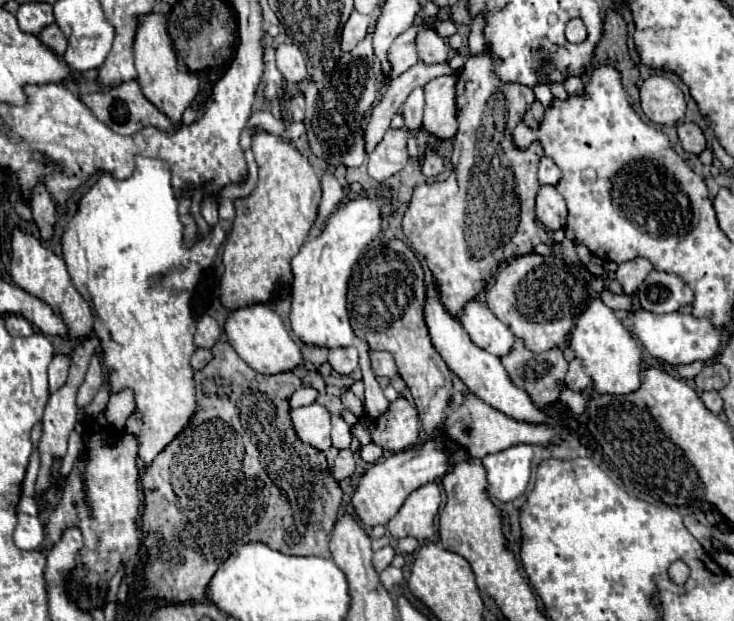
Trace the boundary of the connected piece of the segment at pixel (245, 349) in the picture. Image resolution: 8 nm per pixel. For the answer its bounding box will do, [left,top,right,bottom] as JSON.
[224,303,302,375]

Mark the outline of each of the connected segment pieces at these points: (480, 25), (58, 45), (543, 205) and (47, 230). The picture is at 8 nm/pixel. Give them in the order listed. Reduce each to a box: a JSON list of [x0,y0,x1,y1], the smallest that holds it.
[[470,15,486,55],[38,23,66,55],[536,185,568,231],[32,181,56,239]]

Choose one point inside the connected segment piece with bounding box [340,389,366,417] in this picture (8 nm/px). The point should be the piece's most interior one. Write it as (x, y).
(349, 400)

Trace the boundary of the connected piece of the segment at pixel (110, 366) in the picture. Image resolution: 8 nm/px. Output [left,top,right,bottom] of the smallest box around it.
[60,150,258,465]

